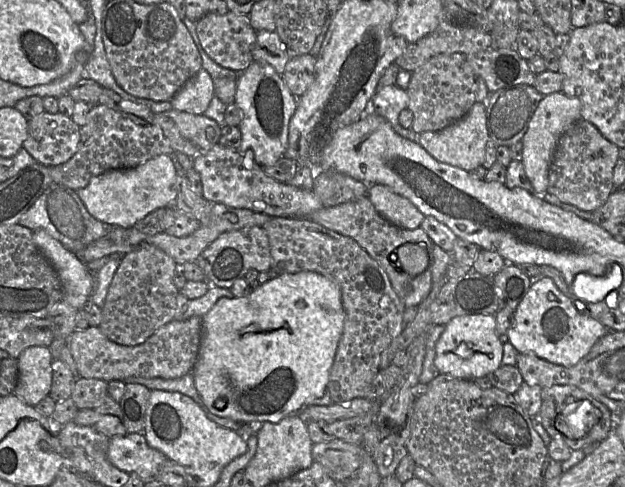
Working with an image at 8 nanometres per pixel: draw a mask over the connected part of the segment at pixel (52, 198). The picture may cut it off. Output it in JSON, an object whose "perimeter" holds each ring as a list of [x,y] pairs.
{"perimeter":[[[51,184],[36,200],[33,206],[23,215],[19,224],[33,231],[38,229],[47,231],[51,236],[59,240],[67,249],[75,253],[78,257],[79,252],[86,246],[108,235],[108,227],[104,223],[95,219],[88,212],[83,201],[77,195],[77,192],[60,184]]]}

